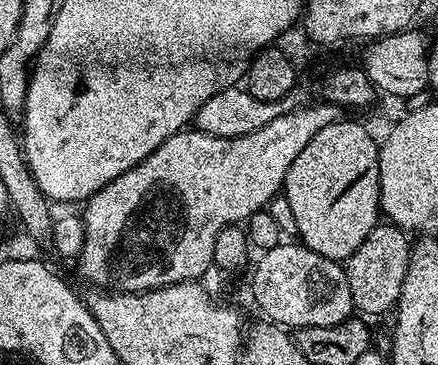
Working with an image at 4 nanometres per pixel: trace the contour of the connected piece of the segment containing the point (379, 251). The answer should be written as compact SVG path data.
M380 222L361 241L361 245L345 261L351 306L356 312L367 315L383 315L398 304L401 297L401 285L405 281L405 269L411 254L411 243L408 232L392 225L390 222Z

